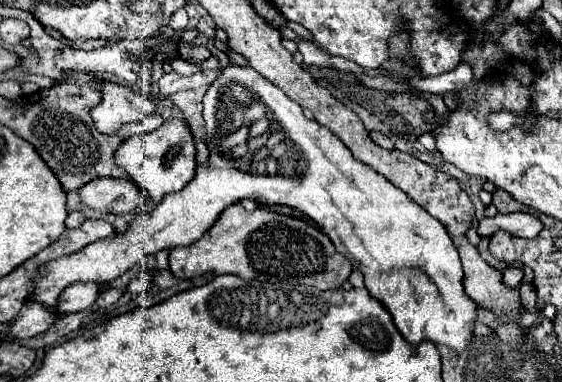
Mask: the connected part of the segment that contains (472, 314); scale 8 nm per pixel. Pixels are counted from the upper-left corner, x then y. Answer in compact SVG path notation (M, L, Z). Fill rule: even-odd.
M229 63L219 71L203 97L203 117L207 125L209 163L197 167L193 183L189 183L181 193L165 195L165 199L151 213L139 215L125 233L115 233L111 239L101 239L73 255L47 263L37 279L33 299L55 309L59 293L67 285L77 281L111 283L149 253L195 243L211 229L225 207L237 203L239 199L253 199L261 205L289 205L311 217L333 241L335 249L365 275L365 287L387 307L407 343L419 345L423 341L431 341L435 345L447 345L459 353L467 349L473 339L477 305L463 291L461 261L445 231L445 225L431 217L389 179L373 171L369 165L353 159L351 151L337 135L319 125L315 119L307 119L301 105L297 105L283 89L273 85L249 65L241 67ZM289 153L295 153L297 157L291 159Z

